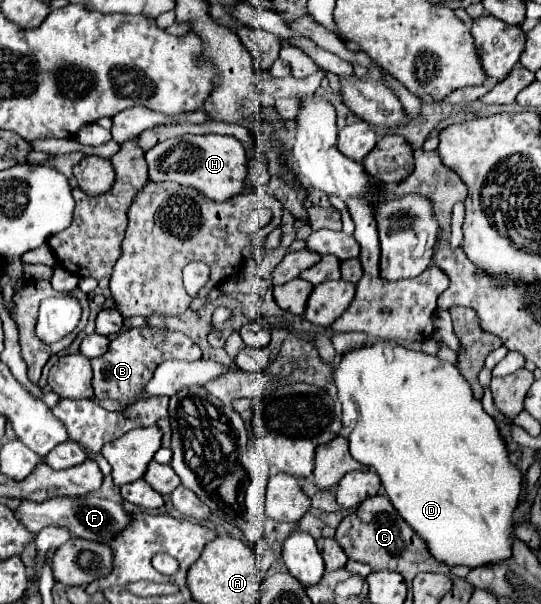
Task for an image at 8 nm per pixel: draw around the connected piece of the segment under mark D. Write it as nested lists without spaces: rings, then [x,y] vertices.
[[[378,340],[374,344],[368,344],[368,346],[362,346],[362,348],[356,348],[356,350],[350,350],[348,354],[344,354],[340,364],[334,366],[334,384],[338,388],[338,400],[342,402],[342,424],[352,430],[350,438],[348,438],[350,454],[360,464],[370,466],[380,476],[380,482],[382,482],[392,506],[400,512],[400,516],[408,522],[408,526],[428,544],[428,552],[432,554],[434,560],[446,564],[448,568],[452,568],[452,566],[476,568],[476,566],[488,566],[494,562],[502,562],[502,560],[508,560],[508,556],[512,556],[512,544],[514,544],[512,540],[516,538],[514,510],[520,502],[522,472],[516,464],[510,462],[506,442],[502,440],[494,418],[488,416],[482,408],[482,402],[472,396],[468,382],[464,380],[464,376],[458,372],[458,368],[454,364],[440,362],[436,356],[430,356],[424,352],[402,348],[394,340]]]

